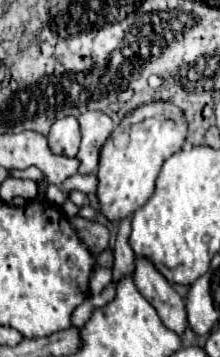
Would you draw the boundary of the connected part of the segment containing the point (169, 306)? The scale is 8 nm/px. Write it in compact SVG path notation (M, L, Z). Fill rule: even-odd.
M136 258L134 282L140 294L156 308L160 320L176 334L184 334L188 328L184 300L176 294L170 282L144 258Z

